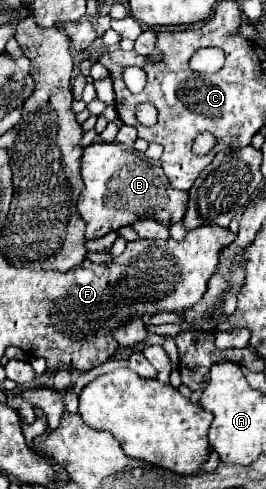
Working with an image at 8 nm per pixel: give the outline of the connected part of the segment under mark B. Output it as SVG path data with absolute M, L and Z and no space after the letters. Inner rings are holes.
M115 142L87 146L81 160L81 176L85 190L81 192L79 214L87 222L87 238L101 238L141 218L159 218L159 222L175 224L185 216L189 194L173 188L159 164L147 162L133 150L121 150Z

